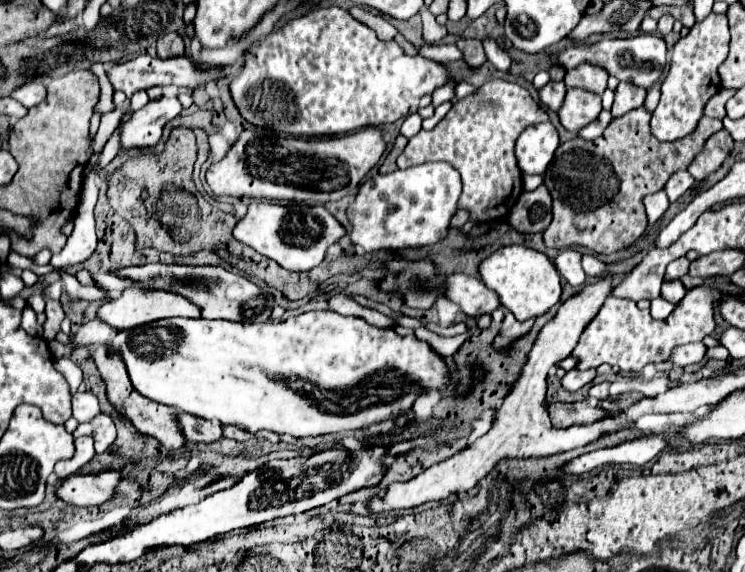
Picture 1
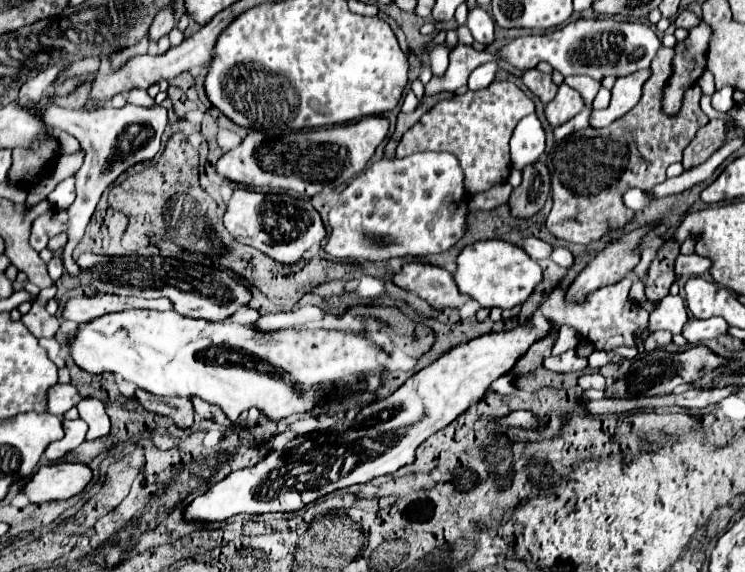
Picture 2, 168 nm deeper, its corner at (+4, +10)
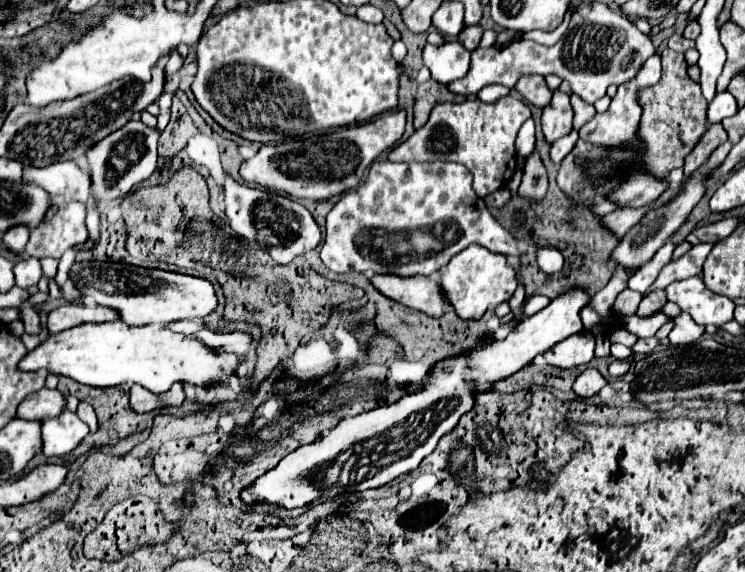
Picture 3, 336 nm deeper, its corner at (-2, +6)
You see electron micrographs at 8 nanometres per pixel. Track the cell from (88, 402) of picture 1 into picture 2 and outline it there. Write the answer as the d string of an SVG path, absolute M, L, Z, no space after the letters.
M55 385L49 389L49 413L53 415L63 415L71 407L75 407L79 401L79 391L73 385Z

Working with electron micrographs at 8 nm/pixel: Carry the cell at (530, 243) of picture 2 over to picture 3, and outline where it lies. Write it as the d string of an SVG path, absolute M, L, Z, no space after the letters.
M375 161L367 181L361 179L357 187L345 191L327 213L323 239L321 261L335 273L431 275L471 243L519 257L515 237L493 219L485 201L471 189L467 167L447 161Z

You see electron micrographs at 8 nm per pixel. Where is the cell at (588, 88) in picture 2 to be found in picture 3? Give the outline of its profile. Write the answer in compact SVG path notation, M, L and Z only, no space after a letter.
M571 95L571 107L573 107L573 129L581 129L595 115L595 107L587 105L585 101L579 101L577 95Z

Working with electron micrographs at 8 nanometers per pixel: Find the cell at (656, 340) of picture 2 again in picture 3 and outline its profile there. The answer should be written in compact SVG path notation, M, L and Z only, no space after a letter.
M647 337L647 339L637 339L637 343L631 347L631 351L635 355L643 355L643 353L651 353L655 349L655 345L659 345L659 341L655 337Z

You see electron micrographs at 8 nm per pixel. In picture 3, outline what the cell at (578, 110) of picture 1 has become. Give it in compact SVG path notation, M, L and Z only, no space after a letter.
M553 91L553 99L547 107L543 107L541 115L541 129L545 141L551 145L559 137L565 137L571 131L571 121L573 121L573 111L569 105L569 95Z

